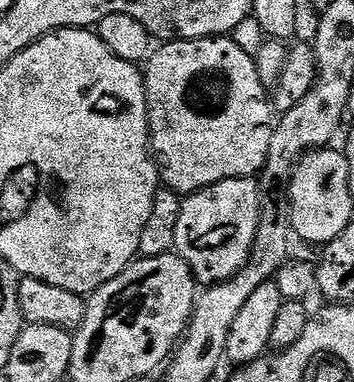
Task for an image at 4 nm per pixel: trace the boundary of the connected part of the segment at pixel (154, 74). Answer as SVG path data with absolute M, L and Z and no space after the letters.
M229 35L223 37L200 37L194 41L171 41L152 50L151 56L143 65L145 94L147 95L147 107L149 108L149 143L151 152L157 162L159 181L164 188L171 189L175 193L188 195L190 193L198 193L200 189L206 189L220 181L235 179L236 177L253 179L260 174L267 159L267 151L271 147L275 113L271 108L271 101L267 96L263 83L259 83L259 71L255 67L253 59L254 54L243 51L243 47L236 45L232 36Z

